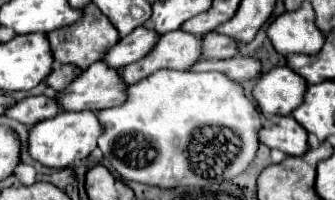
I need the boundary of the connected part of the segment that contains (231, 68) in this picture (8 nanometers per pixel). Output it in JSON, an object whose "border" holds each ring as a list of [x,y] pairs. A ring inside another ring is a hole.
{"border":[[[232,57],[232,59],[224,59],[224,61],[216,61],[216,59],[200,59],[192,71],[218,71],[224,73],[228,77],[232,77],[234,81],[246,81],[252,79],[260,73],[260,61],[252,59],[252,57]]]}

